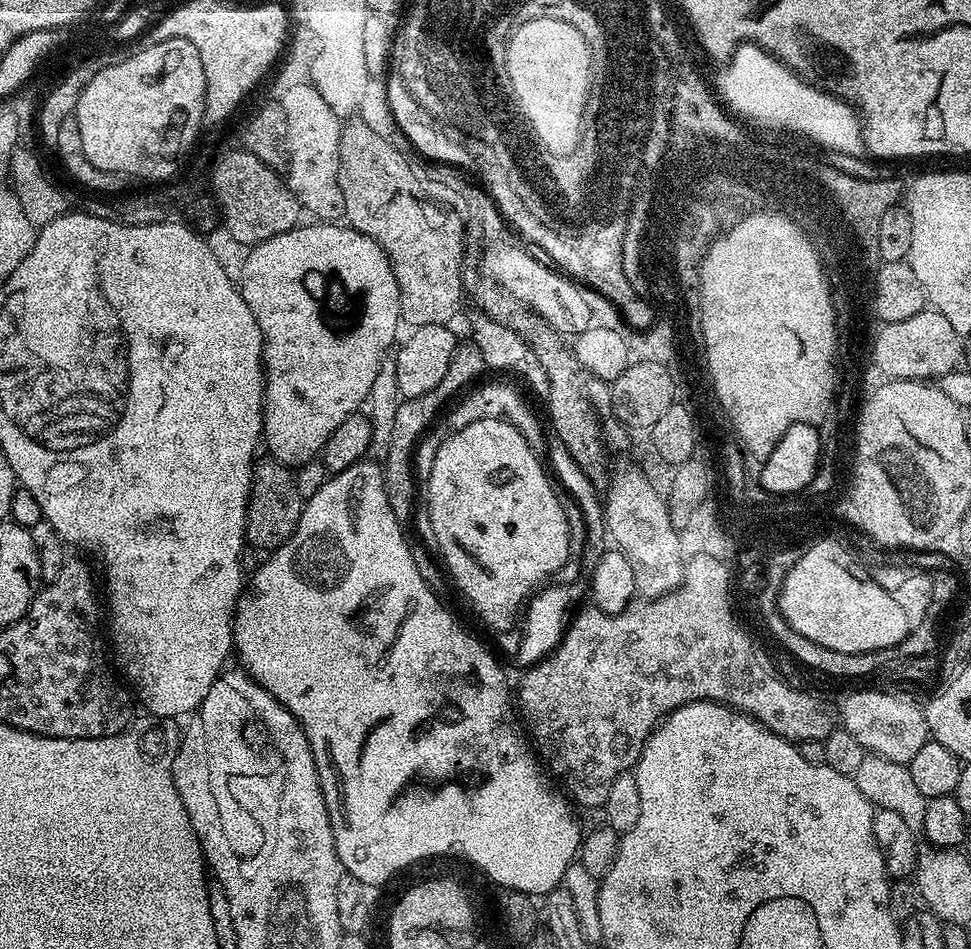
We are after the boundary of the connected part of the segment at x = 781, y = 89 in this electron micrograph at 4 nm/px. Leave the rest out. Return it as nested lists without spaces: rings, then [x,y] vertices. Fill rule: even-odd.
[[[756,44],[737,47],[721,68],[714,90],[729,113],[756,126],[800,134],[826,148],[829,153],[865,155],[863,125],[855,108],[816,85],[801,80],[795,72],[789,71]]]

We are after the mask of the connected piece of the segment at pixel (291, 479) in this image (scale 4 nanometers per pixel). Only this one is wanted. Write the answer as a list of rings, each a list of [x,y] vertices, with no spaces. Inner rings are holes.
[[[271,458],[265,461],[265,464],[257,463],[252,473],[252,494],[248,498],[244,535],[253,549],[275,550],[287,542],[290,534],[294,534],[306,501],[298,494],[293,469],[277,464]]]

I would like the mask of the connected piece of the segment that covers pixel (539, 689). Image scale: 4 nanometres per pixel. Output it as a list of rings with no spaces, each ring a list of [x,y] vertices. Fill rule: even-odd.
[[[696,559],[695,563],[688,568],[686,581],[672,592],[667,592],[665,596],[659,596],[651,602],[633,602],[628,607],[623,608],[618,614],[606,614],[594,606],[587,606],[575,613],[571,617],[570,623],[564,629],[563,636],[555,649],[544,657],[540,663],[529,667],[524,677],[520,680],[520,700],[518,696],[518,712],[526,725],[527,735],[534,745],[535,751],[542,758],[552,762],[552,766],[557,772],[564,775],[571,785],[572,792],[579,796],[576,802],[580,806],[588,804],[606,804],[607,795],[610,794],[611,784],[618,778],[620,772],[631,769],[636,761],[640,759],[640,751],[644,749],[644,743],[652,737],[652,732],[664,717],[669,716],[675,708],[681,708],[684,704],[689,704],[695,700],[715,700],[718,704],[727,704],[730,708],[735,708],[738,712],[745,712],[747,716],[753,716],[758,723],[766,726],[774,734],[782,738],[799,742],[806,739],[818,739],[825,741],[832,731],[838,728],[838,712],[835,707],[831,708],[820,696],[815,696],[812,692],[803,692],[800,688],[791,688],[780,676],[775,676],[773,665],[767,664],[765,660],[755,658],[754,653],[749,648],[748,640],[745,640],[744,633],[737,628],[732,616],[729,616],[728,605],[730,599],[730,589],[724,584],[724,568],[712,559]]]

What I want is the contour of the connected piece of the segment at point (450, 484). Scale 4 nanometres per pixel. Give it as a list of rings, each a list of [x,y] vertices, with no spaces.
[[[479,420],[470,422],[462,430],[448,434],[448,437],[436,448],[436,453],[432,456],[432,465],[428,468],[428,524],[432,527],[432,536],[436,539],[436,544],[440,547],[440,552],[444,555],[444,564],[448,567],[448,572],[452,575],[454,583],[460,587],[460,592],[472,603],[472,608],[484,619],[484,624],[488,628],[493,628],[493,633],[506,631],[517,623],[516,615],[521,615],[522,605],[545,583],[552,578],[559,567],[566,562],[567,551],[570,550],[570,530],[567,526],[568,512],[560,505],[560,500],[556,497],[556,492],[552,489],[549,473],[541,457],[536,456],[530,446],[526,446],[526,438],[514,426],[510,426],[505,420]]]

